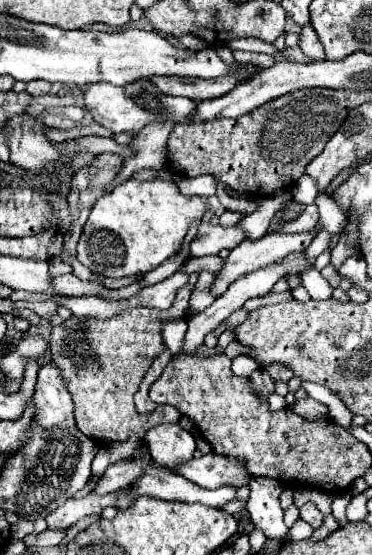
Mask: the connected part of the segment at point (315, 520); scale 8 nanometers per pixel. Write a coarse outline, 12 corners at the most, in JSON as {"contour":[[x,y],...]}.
{"contour":[[316,505],[300,507],[300,519],[314,529],[322,525],[322,513]]}

